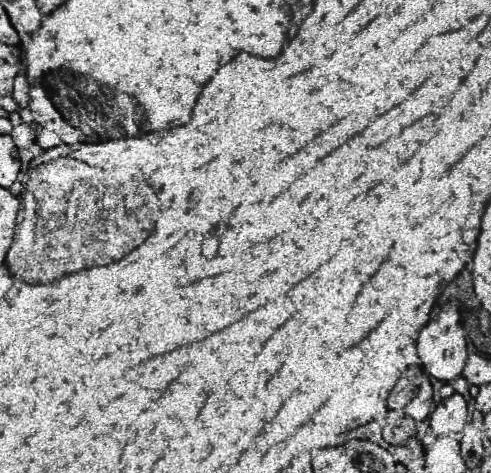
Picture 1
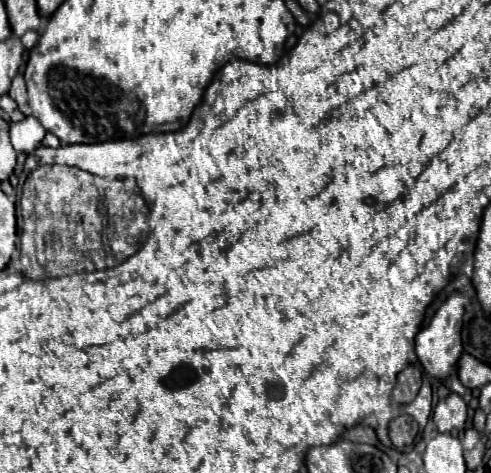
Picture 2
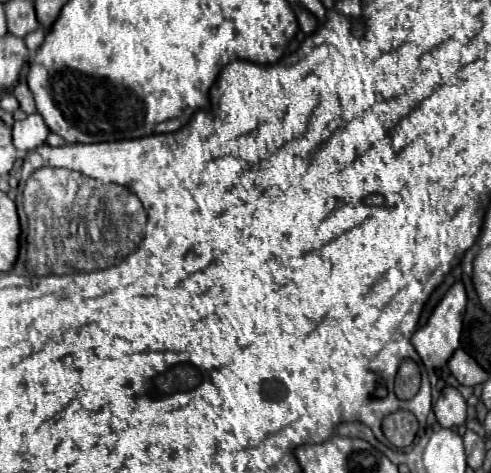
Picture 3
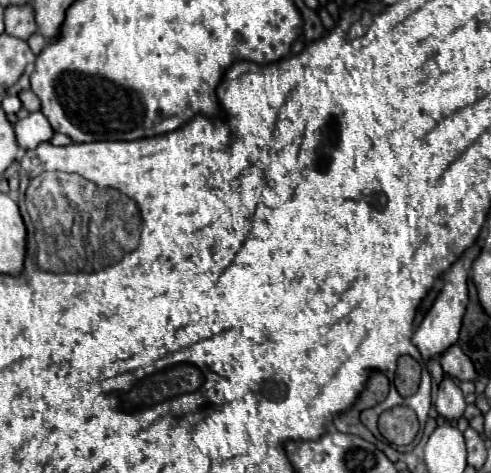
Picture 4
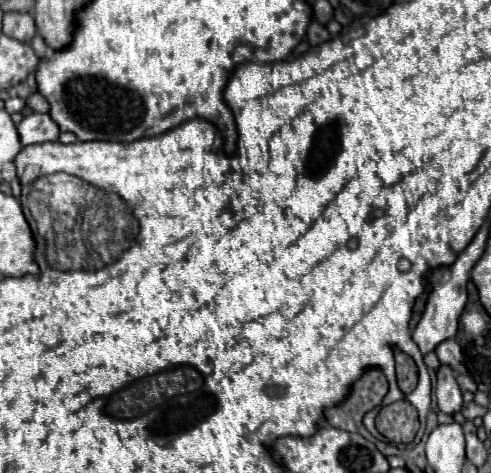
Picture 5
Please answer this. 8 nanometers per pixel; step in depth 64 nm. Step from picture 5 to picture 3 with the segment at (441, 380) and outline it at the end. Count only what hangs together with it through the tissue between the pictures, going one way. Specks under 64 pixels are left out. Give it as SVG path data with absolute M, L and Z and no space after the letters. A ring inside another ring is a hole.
M444 386L438 402L434 404L434 414L444 428L456 428L466 420L466 400L458 388Z

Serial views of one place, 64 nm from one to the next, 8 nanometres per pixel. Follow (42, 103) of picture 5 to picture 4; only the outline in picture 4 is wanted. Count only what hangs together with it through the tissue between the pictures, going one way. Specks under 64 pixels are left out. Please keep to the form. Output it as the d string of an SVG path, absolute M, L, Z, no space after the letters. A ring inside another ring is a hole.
M32 90L20 92L20 100L22 100L22 106L24 106L28 112L38 112L38 110L40 110L40 98L38 98Z

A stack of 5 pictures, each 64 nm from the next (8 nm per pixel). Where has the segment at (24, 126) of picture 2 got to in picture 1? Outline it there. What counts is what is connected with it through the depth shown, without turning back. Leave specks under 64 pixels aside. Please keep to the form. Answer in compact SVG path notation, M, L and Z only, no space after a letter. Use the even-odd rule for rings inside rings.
M18 122L12 132L8 134L8 138L12 140L12 144L16 148L24 148L24 150L30 150L30 146L34 144L34 126L32 124L26 124L26 122Z

